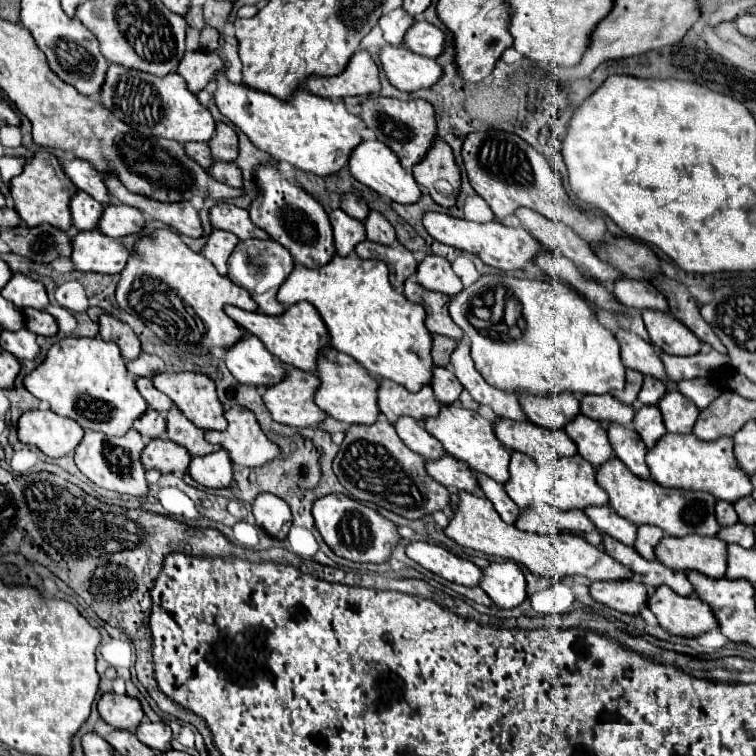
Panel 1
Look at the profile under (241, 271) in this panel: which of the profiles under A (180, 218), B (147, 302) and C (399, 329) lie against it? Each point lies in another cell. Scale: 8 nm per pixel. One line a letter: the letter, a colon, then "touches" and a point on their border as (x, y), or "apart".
A: apart
B: touches (244, 289)
C: touches (281, 285)

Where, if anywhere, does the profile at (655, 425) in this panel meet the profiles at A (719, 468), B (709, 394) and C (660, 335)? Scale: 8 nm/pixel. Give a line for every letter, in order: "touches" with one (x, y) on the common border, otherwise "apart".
A: touches (656, 441)
B: apart
C: apart

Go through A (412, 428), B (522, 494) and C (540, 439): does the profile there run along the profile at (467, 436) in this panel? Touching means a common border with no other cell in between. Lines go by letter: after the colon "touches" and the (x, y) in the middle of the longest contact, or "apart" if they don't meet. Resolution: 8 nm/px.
A: touches (433, 436)
B: touches (507, 468)
C: touches (499, 440)

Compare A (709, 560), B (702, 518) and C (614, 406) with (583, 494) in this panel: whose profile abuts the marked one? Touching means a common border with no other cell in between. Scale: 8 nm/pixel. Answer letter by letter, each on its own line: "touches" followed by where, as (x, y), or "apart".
A: apart
B: touches (603, 489)
C: apart

